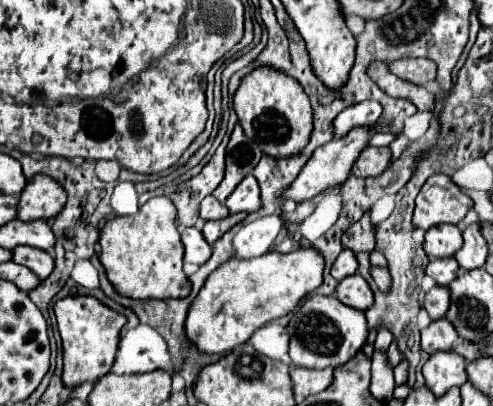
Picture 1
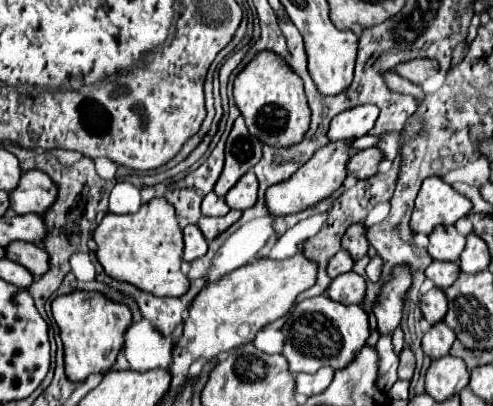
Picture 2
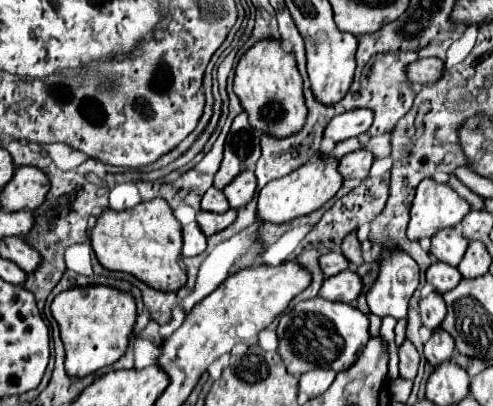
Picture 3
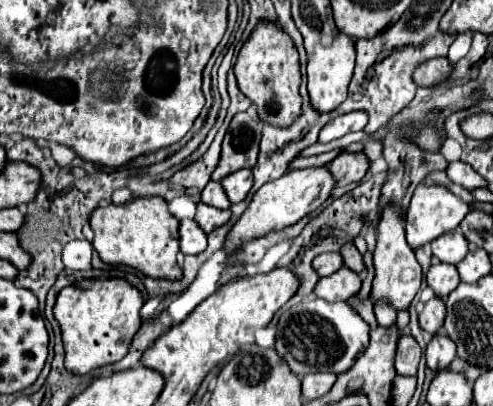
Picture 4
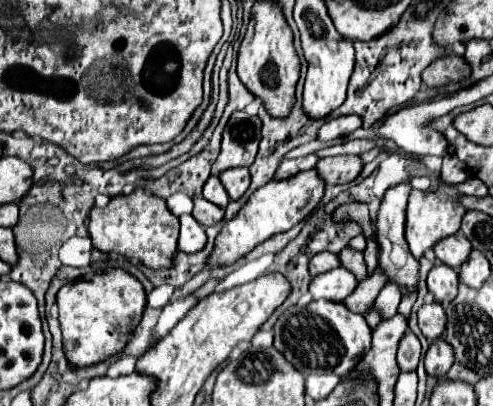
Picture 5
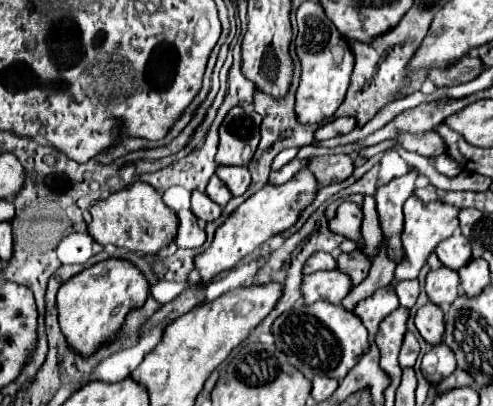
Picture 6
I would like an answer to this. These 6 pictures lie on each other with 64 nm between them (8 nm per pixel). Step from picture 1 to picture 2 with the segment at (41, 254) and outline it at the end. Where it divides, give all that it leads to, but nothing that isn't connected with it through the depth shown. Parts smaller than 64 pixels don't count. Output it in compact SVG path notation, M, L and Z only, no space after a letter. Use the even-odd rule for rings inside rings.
M16 240L14 244L8 244L8 248L4 248L4 250L6 250L8 260L14 260L14 262L22 264L24 268L28 268L28 272L32 272L34 278L42 276L48 270L48 254L44 248L40 248L36 244Z

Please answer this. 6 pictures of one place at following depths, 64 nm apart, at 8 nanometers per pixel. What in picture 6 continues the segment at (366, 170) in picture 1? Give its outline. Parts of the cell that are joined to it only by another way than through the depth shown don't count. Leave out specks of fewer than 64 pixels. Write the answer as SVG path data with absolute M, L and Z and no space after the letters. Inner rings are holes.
M348 154L318 156L318 158L312 158L312 160L310 160L308 170L314 172L314 176L316 176L316 180L318 180L320 184L328 186L328 184L346 180L346 178L352 174L354 164L352 164L352 158L350 158Z

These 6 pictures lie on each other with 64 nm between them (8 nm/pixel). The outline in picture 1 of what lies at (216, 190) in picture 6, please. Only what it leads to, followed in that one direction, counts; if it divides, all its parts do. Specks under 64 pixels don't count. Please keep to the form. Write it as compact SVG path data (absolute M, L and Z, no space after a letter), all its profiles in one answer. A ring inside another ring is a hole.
M208 196L202 204L200 204L200 218L202 220L220 220L220 218L226 218L230 212L228 208L218 202L214 196Z

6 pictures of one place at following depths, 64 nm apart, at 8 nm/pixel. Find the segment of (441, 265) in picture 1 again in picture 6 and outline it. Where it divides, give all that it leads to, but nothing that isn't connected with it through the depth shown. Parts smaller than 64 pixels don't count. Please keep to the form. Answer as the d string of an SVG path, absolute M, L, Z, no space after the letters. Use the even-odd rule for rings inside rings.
M438 268L432 270L426 276L426 294L430 298L430 302L442 306L442 304L452 304L458 298L458 274L454 270L448 268Z

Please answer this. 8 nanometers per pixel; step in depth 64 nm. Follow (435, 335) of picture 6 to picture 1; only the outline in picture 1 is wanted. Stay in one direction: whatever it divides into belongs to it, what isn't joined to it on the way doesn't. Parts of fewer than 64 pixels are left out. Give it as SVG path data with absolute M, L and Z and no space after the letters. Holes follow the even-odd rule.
M434 286L430 292L426 292L424 298L424 308L432 320L444 318L450 306L450 292L446 286Z

